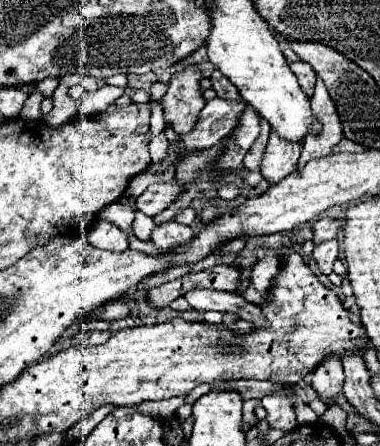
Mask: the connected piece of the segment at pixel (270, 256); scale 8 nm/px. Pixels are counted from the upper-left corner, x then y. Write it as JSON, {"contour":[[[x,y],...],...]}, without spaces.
{"contour":[[[264,247],[264,259],[260,259],[252,267],[252,275],[250,275],[252,285],[258,289],[262,297],[270,289],[270,279],[274,277],[274,271],[278,271],[278,253],[270,247]]]}

